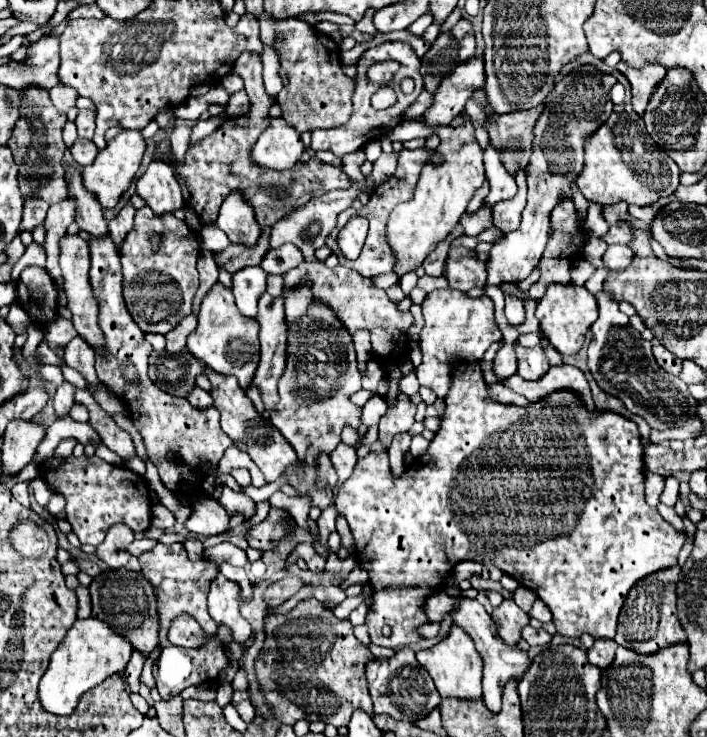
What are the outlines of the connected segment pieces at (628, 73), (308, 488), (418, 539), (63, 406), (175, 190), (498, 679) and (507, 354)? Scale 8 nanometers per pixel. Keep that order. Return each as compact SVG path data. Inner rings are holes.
M619 62L615 66L631 84L631 92L633 92L633 110L641 116L645 114L645 106L649 104L649 98L653 96L653 90L657 90L659 82L665 78L667 70L661 70L661 66L657 64L647 64L641 70L629 68L625 62Z
M313 300L307 308L307 312L295 320L293 324L287 324L287 364L283 370L283 376L279 378L279 402L271 412L271 422L273 426L279 428L279 432L285 436L285 440L293 446L293 450L297 452L297 464L291 466L285 474L287 474L287 482L289 486L293 486L299 494L307 494L311 496L311 506L325 510L331 504L333 492L331 488L319 490L315 486L317 480L317 458L321 454L331 454L339 442L341 442L341 432L343 428L353 428L357 430L361 426L361 408L355 406L349 398L351 394L361 390L361 374L357 370L357 358L355 358L355 346L353 346L353 338L351 334L345 330L345 326L341 326L341 320L337 320L337 314L333 314L333 310L329 310L329 306L325 306L321 300ZM305 464L303 476L297 476L297 466Z
M455 362L451 374L453 374L453 382L445 396L447 408L445 408L445 414L441 420L441 428L435 434L435 438L431 440L427 454L415 458L407 466L407 470L397 478L389 470L387 452L371 452L365 458L357 460L357 466L355 466L351 478L341 484L337 500L335 500L339 514L345 516L345 520L351 526L351 532L355 538L355 548L357 548L357 560L359 560L357 564L361 570L365 570L369 574L369 584L373 588L373 594L371 594L373 604L367 614L367 628L369 628L371 642L377 646L401 650L405 646L411 646L411 644L417 644L419 640L423 640L423 636L419 634L419 626L429 622L429 618L425 614L425 600L431 594L439 592L441 584L445 582L443 578L437 578L437 576L449 576L453 572L455 564L465 562L465 560L475 560L485 566L493 564L493 566L501 568L505 574L509 574L511 578L515 578L519 584L523 584L525 588L529 588L537 596L541 596L541 600L553 612L553 624L559 634L569 636L569 638L579 638L583 634L591 634L595 640L613 638L615 628L617 628L619 610L621 610L629 590L633 588L633 584L657 570L667 570L669 566L677 566L679 550L685 544L685 534L675 532L675 528L669 522L665 522L661 518L661 514L655 508L649 508L645 502L645 496L643 496L643 482L645 482L643 446L641 446L637 426L631 420L627 420L619 414L613 414L613 412L597 410L595 414L589 414L587 408L577 400L577 396L569 394L569 392L555 392L555 394L547 396L545 400L541 400L539 404L529 404L527 408L499 404L499 402L491 400L487 394L487 384L483 380L479 362ZM385 628L391 630L389 636L385 634Z
M63 382L57 388L57 394L53 398L53 408L55 408L57 418L63 418L63 416L69 414L71 406L73 406L73 392L75 392L75 386L69 384L69 382Z
M153 160L149 164L147 172L137 180L137 194L157 216L183 208L181 186L173 174L173 166L167 162Z
M459 598L459 608L457 612L451 614L451 618L457 626L461 626L469 634L469 638L473 638L473 644L477 646L477 654L481 654L481 660L483 660L483 702L489 708L489 712L499 714L503 686L509 680L523 678L525 670L531 666L529 654L517 646L507 646L505 642L501 642L501 638L497 636L495 622L491 620L491 616L485 612L485 608L477 600Z
M505 344L497 352L493 368L495 368L495 374L503 376L503 378L509 378L517 372L517 356L515 356L515 350L513 350L513 344Z

